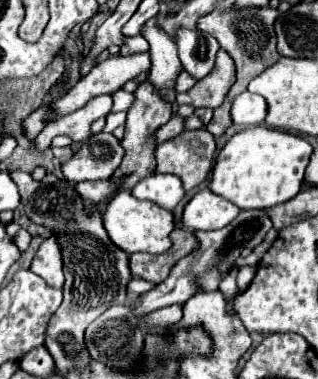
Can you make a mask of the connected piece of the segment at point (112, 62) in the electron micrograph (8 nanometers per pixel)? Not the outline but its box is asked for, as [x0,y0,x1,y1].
[54,52,152,118]

